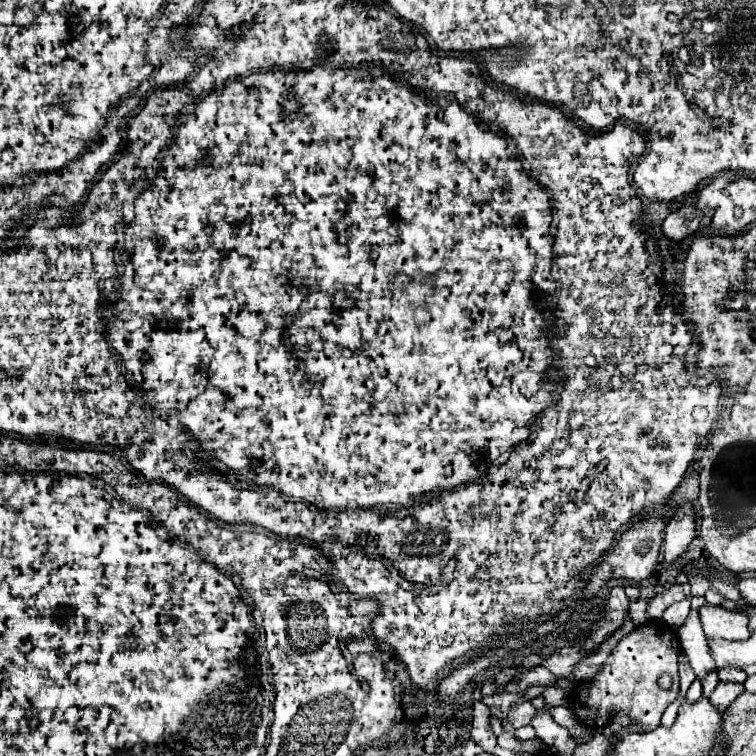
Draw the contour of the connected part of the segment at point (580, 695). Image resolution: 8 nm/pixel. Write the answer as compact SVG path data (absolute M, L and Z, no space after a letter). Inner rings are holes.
M651 622L637 626L631 634L619 640L599 674L595 674L587 682L579 682L573 686L568 704L574 718L587 728L603 728L611 720L613 712L623 710L629 714L631 722L639 723L644 732L653 731L660 726L665 708L679 696L679 652L679 636L669 624ZM663 672L669 672L673 676L673 686L669 690L661 690L657 684Z

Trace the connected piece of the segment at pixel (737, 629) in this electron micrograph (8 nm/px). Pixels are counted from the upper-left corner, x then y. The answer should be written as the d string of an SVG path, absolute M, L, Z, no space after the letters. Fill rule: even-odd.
M705 602L699 614L707 638L719 636L725 640L747 640L751 636L747 628L749 618L745 612L731 612L723 606L713 606Z

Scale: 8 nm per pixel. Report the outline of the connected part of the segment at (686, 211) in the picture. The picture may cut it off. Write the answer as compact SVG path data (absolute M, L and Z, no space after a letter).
M683 206L671 212L663 222L663 234L675 242L681 242L701 226L701 220L697 214L701 212L695 206Z

